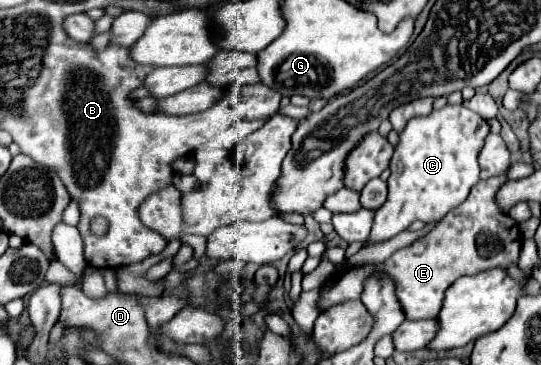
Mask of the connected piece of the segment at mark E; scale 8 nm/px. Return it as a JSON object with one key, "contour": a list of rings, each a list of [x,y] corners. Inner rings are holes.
{"contour":[[[505,175],[479,181],[471,189],[467,199],[455,209],[451,209],[429,235],[421,237],[409,247],[395,251],[381,267],[349,267],[347,271],[341,271],[339,279],[335,281],[335,287],[323,293],[321,301],[323,309],[347,299],[359,299],[367,273],[375,269],[383,269],[395,277],[397,297],[403,305],[405,317],[411,321],[437,317],[437,313],[443,307],[447,287],[463,275],[475,275],[489,267],[505,267],[513,277],[519,277],[515,261],[519,259],[523,237],[517,221],[511,219],[495,200],[497,191],[505,183],[507,183]]]}

